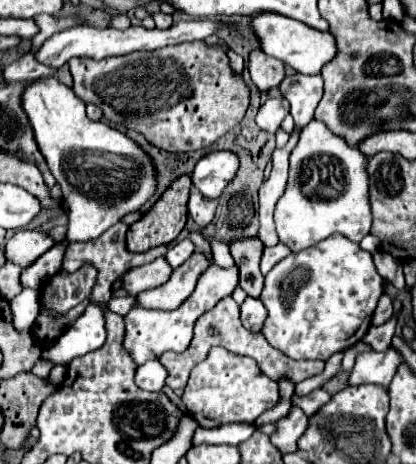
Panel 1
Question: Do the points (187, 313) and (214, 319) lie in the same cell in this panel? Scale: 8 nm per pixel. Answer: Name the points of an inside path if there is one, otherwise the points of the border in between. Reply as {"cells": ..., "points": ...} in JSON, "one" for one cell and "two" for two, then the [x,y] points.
{"cells":"two","points":[[159,359],[168,351],[181,353],[188,350],[194,336],[194,325],[197,318],[205,314],[205,312],[212,310],[223,298],[231,295]]}

